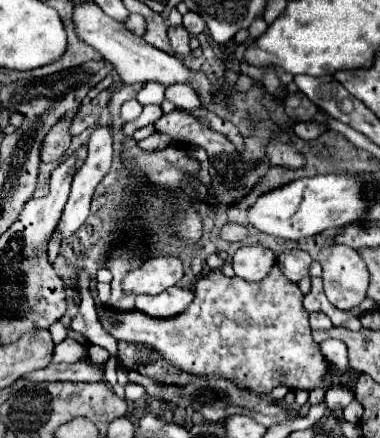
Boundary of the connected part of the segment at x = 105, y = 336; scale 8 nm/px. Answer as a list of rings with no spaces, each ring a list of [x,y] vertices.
[[[82,292],[82,304],[78,308],[76,318],[70,322],[70,328],[84,334],[92,344],[106,348],[112,356],[119,358],[118,340],[110,338],[110,334],[104,332],[100,322],[96,320],[96,306],[90,292]]]

